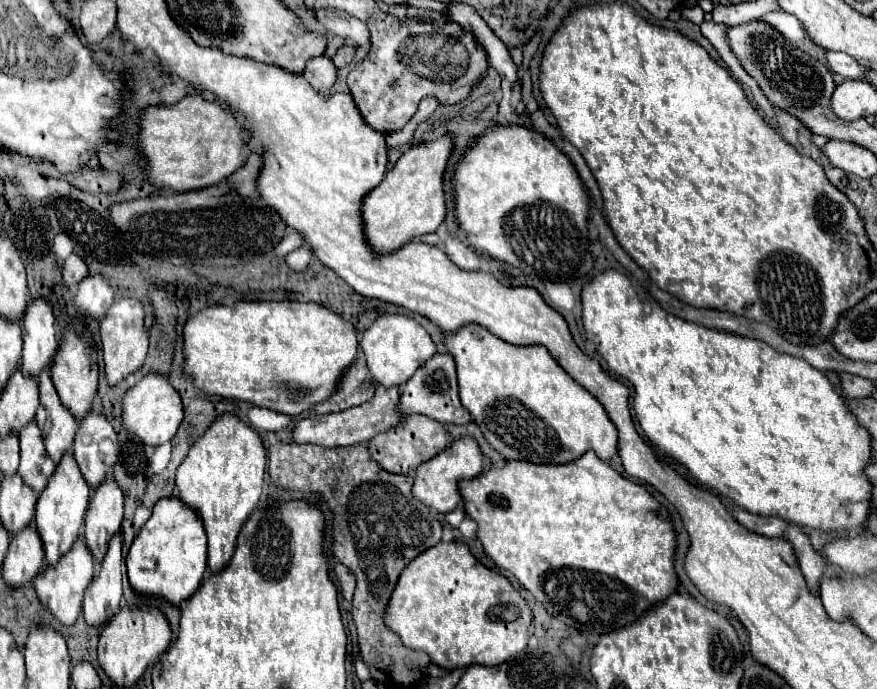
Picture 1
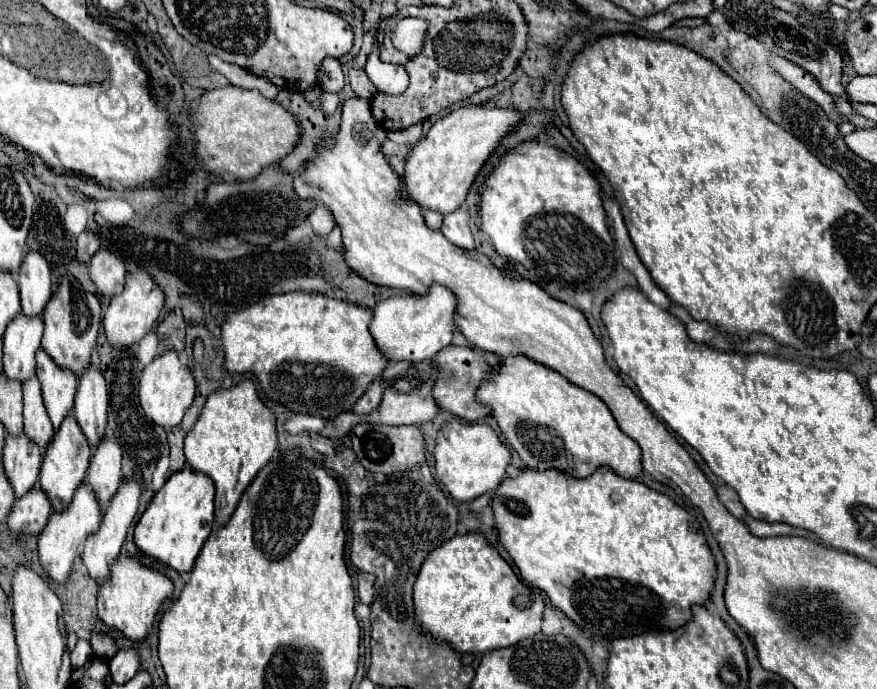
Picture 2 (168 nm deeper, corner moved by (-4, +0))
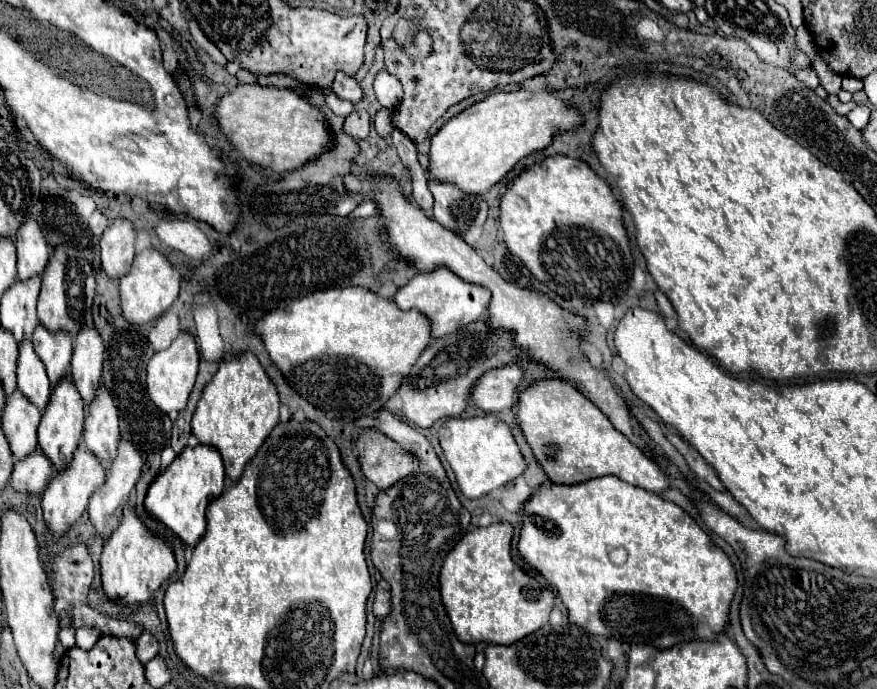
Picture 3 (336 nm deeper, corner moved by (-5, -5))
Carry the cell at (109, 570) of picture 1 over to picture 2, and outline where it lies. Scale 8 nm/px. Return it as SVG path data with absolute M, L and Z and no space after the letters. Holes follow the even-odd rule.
M125 482L121 484L121 490L115 494L115 498L111 500L111 504L105 508L103 520L99 530L95 532L95 536L91 536L85 544L85 552L83 552L83 562L87 568L87 574L91 580L95 580L97 584L103 584L109 576L111 576L111 566L119 560L123 544L125 544L125 536L129 526L133 524L135 516L137 516L137 506L139 506L139 496L141 496L141 486L139 482Z

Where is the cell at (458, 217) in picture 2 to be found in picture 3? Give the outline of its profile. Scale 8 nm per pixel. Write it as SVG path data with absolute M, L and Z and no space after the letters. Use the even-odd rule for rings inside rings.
M420 154L418 160L426 171L428 189L434 195L434 219L450 231L460 233L470 245L474 245L486 221L488 203L482 199L482 195L464 193L452 183L434 181L428 175L428 156Z

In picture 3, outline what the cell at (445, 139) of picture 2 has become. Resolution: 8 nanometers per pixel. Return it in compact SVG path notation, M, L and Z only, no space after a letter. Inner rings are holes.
M538 89L538 91L510 91L510 93L494 93L480 103L474 103L460 115L452 117L434 137L430 147L430 175L436 181L448 181L458 185L466 193L486 193L492 185L504 179L506 173L514 169L518 161L524 157L548 147L552 137L562 131L574 131L584 123L582 113L578 113L572 105L558 97L552 89Z

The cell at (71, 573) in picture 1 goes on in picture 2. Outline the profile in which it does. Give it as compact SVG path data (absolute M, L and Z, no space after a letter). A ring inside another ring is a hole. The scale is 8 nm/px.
M85 482L79 492L75 492L75 500L71 504L71 508L67 512L53 512L49 516L47 528L43 530L43 534L39 536L39 560L43 570L47 572L47 576L57 582L57 584L67 584L73 572L73 562L79 556L79 552L83 552L85 548L85 540L97 532L101 524L101 508L95 500L95 494L91 492L91 486Z

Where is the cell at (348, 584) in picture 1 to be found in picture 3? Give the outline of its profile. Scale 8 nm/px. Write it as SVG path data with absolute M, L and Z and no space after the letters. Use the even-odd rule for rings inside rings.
M382 579L376 587L376 599L374 599L374 615L376 617L386 617L390 613L390 585ZM386 587L388 587L388 607L386 607Z

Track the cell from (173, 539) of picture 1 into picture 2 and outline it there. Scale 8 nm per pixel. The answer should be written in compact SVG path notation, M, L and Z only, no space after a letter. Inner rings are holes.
M189 468L173 474L163 488L153 496L151 504L135 526L135 546L147 558L177 570L179 574L191 572L195 560L213 530L213 482Z

